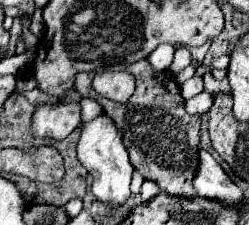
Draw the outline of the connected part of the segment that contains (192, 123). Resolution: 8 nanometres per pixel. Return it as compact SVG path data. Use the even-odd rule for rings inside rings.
M139 60L129 64L137 78L137 90L127 104L115 104L101 96L93 96L93 72L77 74L75 90L83 98L95 98L105 114L115 122L119 132L123 134L123 144L129 154L129 162L133 168L145 178L159 186L161 192L171 196L189 196L193 198L197 192L193 188L193 176L197 174L197 152L199 152L199 130L201 116L189 116L185 110L183 96L179 92L177 82L165 72L153 72L147 60ZM153 78L159 78L153 84Z

